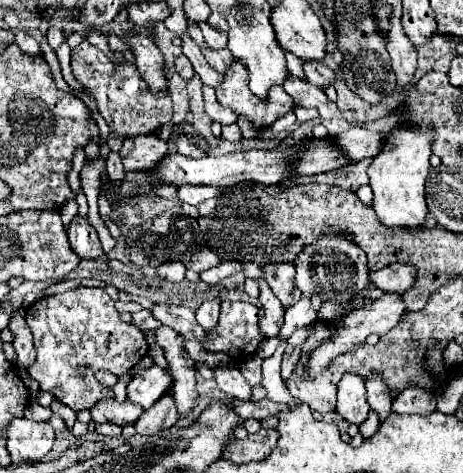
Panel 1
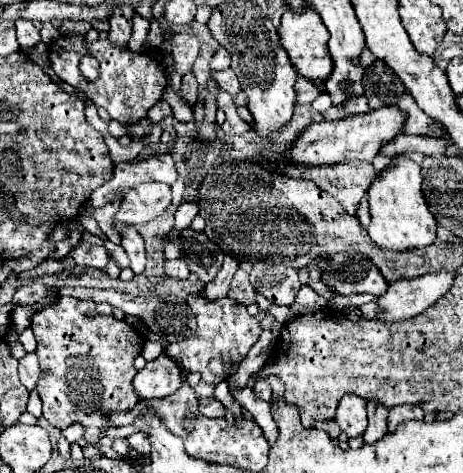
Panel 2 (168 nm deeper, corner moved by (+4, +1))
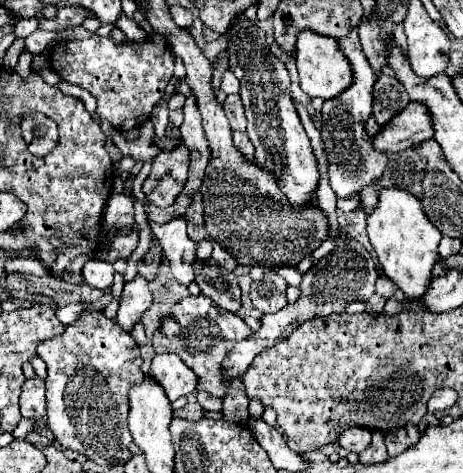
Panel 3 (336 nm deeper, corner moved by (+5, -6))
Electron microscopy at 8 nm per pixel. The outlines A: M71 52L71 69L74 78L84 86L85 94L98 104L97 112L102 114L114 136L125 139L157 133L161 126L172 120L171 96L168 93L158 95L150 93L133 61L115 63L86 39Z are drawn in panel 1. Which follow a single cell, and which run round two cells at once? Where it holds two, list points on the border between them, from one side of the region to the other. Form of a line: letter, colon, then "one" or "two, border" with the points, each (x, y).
A: one

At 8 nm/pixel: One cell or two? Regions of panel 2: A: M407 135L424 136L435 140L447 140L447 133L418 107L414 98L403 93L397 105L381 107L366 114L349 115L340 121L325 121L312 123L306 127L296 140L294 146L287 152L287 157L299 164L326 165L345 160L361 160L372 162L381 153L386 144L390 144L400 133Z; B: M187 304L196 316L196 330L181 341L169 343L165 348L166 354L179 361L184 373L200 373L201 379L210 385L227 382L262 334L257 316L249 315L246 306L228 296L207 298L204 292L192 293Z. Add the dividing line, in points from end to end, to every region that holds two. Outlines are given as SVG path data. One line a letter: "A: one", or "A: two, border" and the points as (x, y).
A: two, border (396, 106), (406, 114), (406, 120), (402, 128), (403, 131)
B: one

